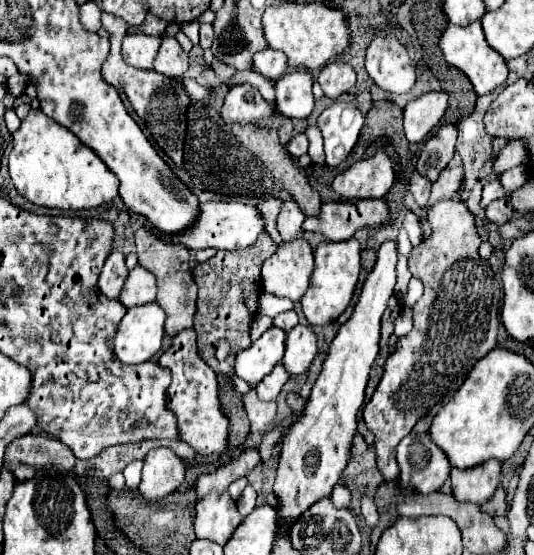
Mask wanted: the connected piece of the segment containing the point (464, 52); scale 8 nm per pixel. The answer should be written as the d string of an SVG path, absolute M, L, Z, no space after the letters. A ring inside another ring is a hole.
M474 22L474 24L466 26L466 28L460 28L456 24L448 24L448 28L444 30L444 34L440 38L440 48L444 52L446 62L450 66L462 70L470 78L470 82L472 82L472 86L474 86L474 90L476 90L478 96L490 94L492 90L496 90L500 84L506 82L506 78L510 74L504 56L500 56L496 50L492 50L488 46L480 22Z

